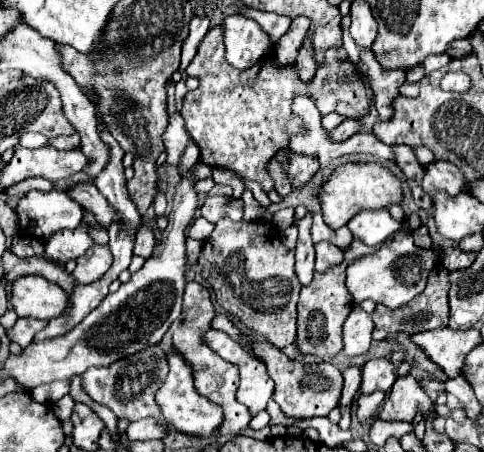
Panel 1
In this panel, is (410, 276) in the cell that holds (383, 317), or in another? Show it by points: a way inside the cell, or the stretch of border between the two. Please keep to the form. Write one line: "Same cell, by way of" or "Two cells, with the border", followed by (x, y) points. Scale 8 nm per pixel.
Two cells, with the border (377, 304), (383, 304), (388, 308), (396, 309), (410, 303), (414, 298), (422, 294), (429, 275), (437, 265)

